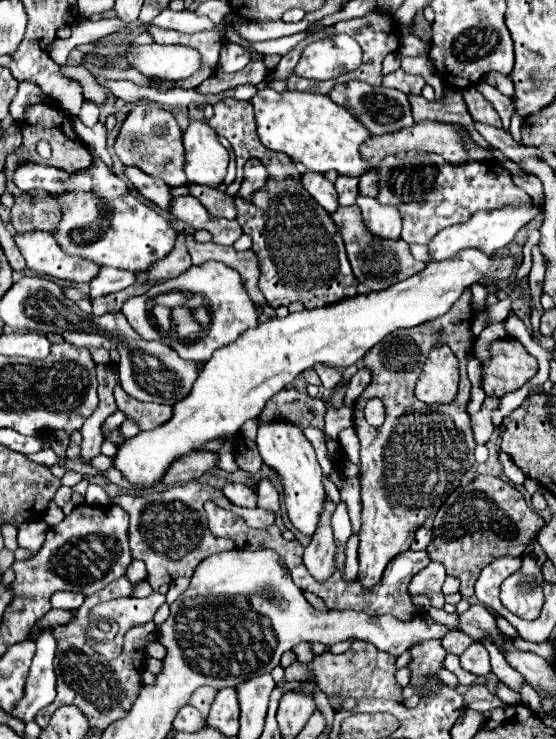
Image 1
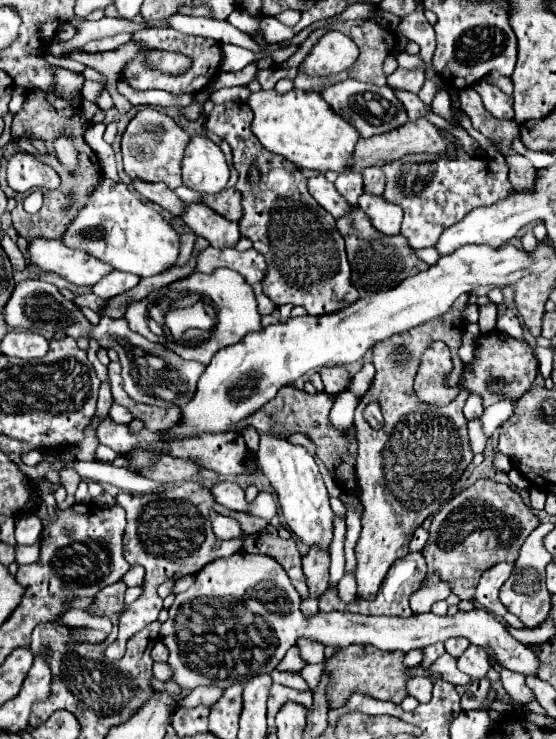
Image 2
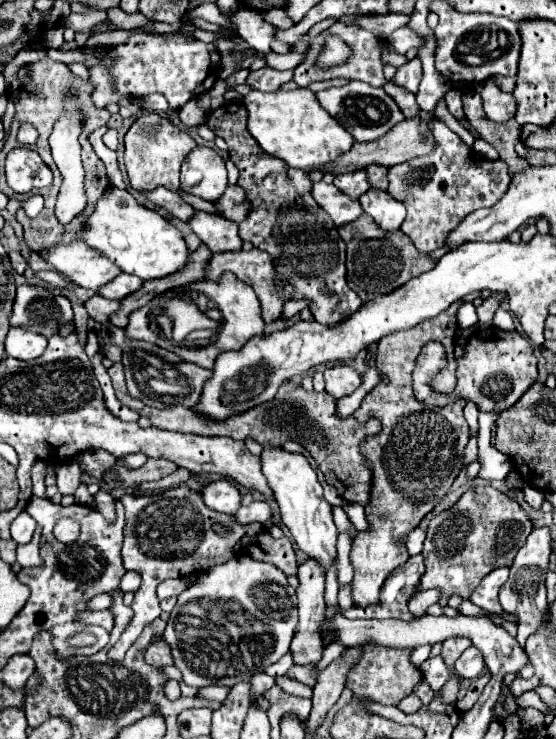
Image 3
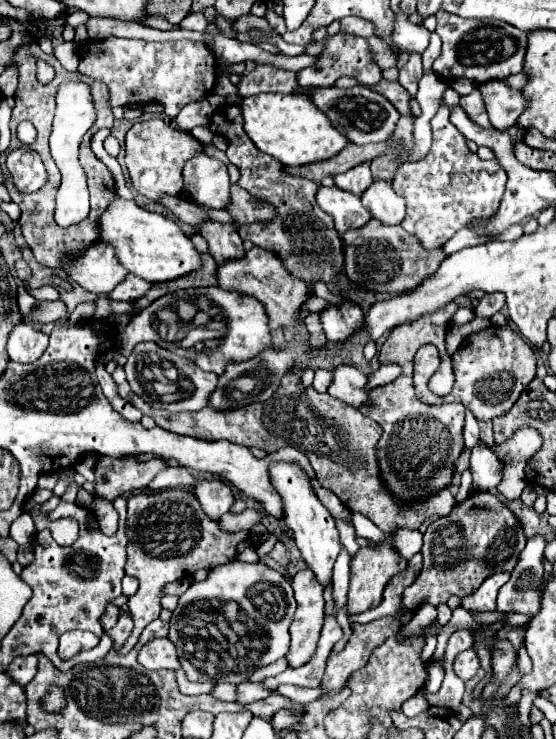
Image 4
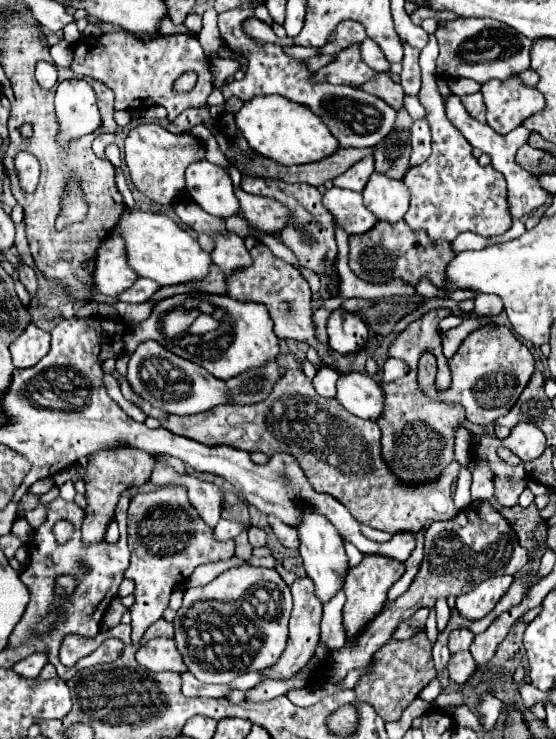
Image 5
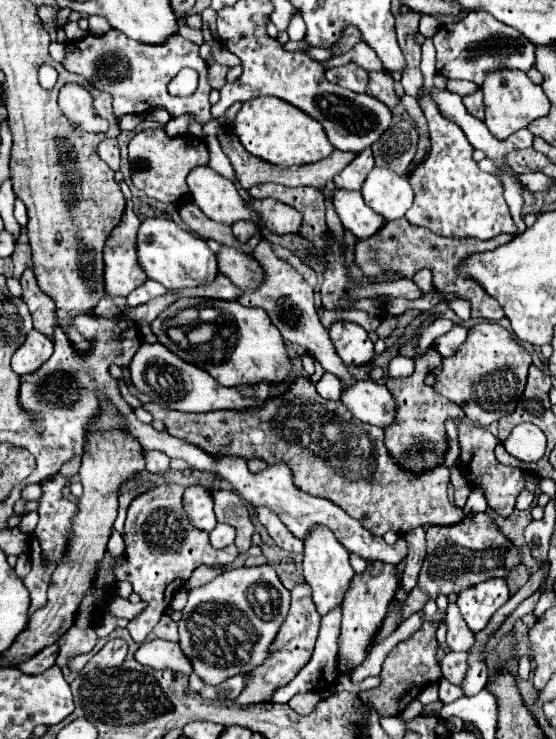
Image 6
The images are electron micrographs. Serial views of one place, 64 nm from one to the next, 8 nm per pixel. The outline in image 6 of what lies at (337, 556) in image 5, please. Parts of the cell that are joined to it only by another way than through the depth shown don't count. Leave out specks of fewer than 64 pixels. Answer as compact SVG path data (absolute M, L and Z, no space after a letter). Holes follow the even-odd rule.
M316 526L308 540L304 540L304 578L312 588L312 596L314 596L314 604L320 612L320 616L326 616L332 608L342 606L342 598L346 594L346 590L350 588L350 582L354 578L354 570L348 562L348 552L342 544L338 544L338 540L334 538L334 534L324 528L324 526Z

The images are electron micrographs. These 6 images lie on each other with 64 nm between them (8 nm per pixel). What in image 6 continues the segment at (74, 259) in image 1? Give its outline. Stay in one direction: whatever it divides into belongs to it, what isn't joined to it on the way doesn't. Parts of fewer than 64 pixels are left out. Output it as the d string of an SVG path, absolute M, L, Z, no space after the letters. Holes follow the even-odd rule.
M126 208L122 222L112 230L110 240L104 246L104 278L108 296L128 296L140 284L148 280L146 272L136 260L136 232L140 228L140 218Z

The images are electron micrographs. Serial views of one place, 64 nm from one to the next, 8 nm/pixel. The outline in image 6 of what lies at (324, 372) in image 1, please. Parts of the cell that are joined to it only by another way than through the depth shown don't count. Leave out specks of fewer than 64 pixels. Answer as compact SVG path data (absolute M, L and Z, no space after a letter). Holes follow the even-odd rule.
M358 380L352 388L342 392L340 398L346 408L362 422L386 428L396 418L396 400L384 384L374 380Z

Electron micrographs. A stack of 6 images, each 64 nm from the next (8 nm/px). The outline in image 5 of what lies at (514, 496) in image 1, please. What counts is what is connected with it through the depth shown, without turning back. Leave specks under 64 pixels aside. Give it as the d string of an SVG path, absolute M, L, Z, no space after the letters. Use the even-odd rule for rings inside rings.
M488 502L470 504L466 510L462 510L456 518L448 522L432 522L426 530L422 566L408 592L404 592L394 602L390 602L384 608L384 612L376 616L360 636L356 636L356 640L346 642L344 648L330 654L328 676L334 676L334 680L338 680L344 678L354 668L364 668L372 660L374 652L390 640L396 626L406 618L410 618L416 610L424 606L430 608L436 604L438 598L448 598L450 594L460 596L492 576L502 576L502 574L514 576L526 562L528 562L528 554L518 544L510 524Z

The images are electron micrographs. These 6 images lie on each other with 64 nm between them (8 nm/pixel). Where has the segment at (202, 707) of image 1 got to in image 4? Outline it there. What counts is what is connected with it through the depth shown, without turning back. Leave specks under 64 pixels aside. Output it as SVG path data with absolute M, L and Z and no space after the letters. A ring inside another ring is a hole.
M218 682L218 686L214 688L212 696L214 696L214 698L218 698L218 700L224 700L224 702L235 702L236 685Z

